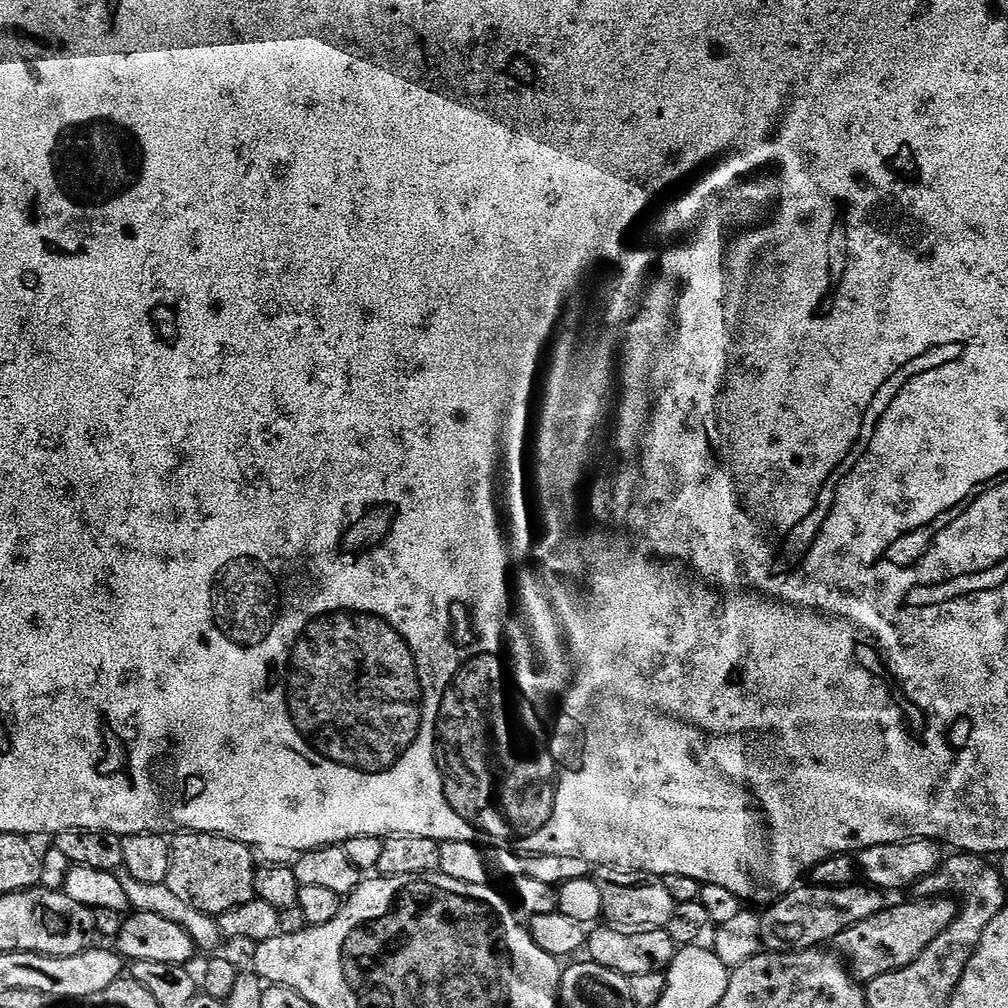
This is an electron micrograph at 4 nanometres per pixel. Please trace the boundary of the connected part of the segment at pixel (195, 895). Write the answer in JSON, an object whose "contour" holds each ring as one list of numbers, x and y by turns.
{"contour":[[180,834,173,840,176,841,170,844,172,857,166,883,179,901,219,918,257,899,258,865,249,845,211,834]]}

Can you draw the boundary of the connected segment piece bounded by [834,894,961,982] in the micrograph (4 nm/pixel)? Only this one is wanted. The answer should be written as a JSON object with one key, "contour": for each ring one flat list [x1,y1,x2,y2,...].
{"contour":[[924,894,921,900,908,900,905,904,886,906,878,914,866,918,866,922,858,922,842,934,838,934,834,941,837,953,846,961,857,981,867,982,878,978,882,974,890,974,910,966,956,920,960,913,961,905,951,895,932,896,936,894]]}

